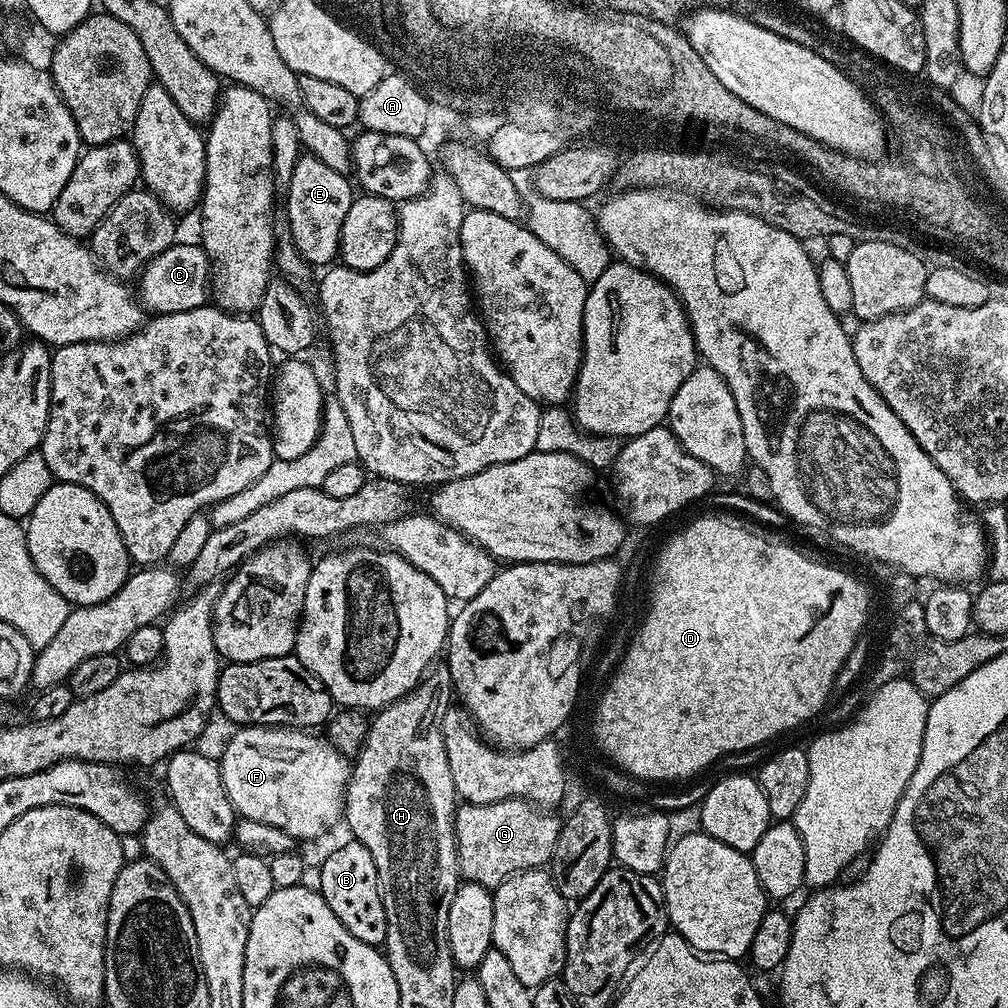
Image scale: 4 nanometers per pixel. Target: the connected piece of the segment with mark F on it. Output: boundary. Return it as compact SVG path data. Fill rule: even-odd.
M244 726L236 730L229 738L224 753L218 756L218 763L222 786L241 817L276 826L290 834L296 842L316 840L323 832L330 831L336 823L341 823L344 796L348 792L350 760L323 735L316 735L320 734L312 730L271 726Z

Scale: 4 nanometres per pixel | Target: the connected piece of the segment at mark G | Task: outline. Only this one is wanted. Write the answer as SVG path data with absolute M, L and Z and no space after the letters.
M499 800L493 804L461 803L454 817L456 867L467 883L494 890L508 876L526 868L544 868L560 837L561 817L541 811L527 800Z

